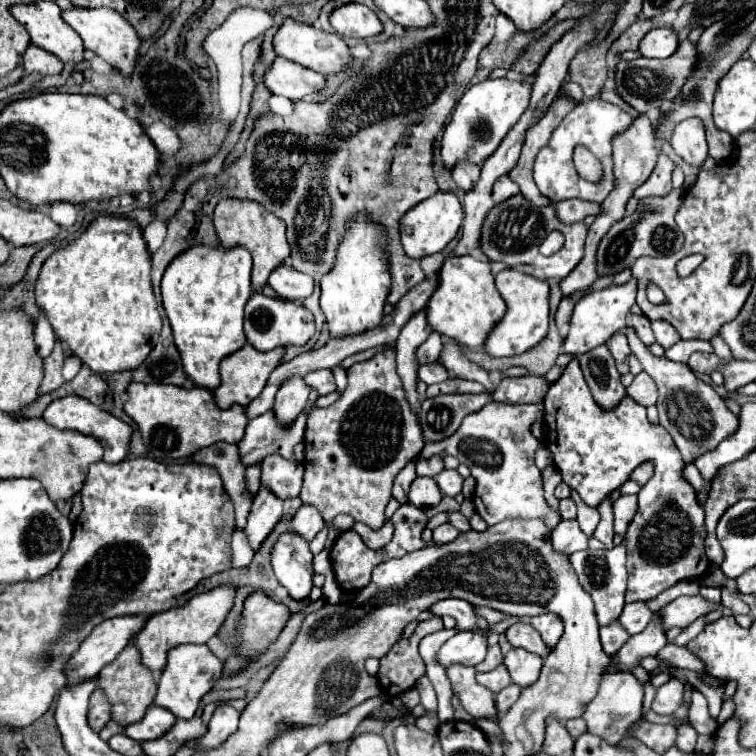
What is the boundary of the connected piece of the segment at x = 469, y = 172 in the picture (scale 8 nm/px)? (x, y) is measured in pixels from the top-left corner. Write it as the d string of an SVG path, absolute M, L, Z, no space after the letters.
M463 161L463 165L455 165L455 169L453 169L451 173L453 173L455 183L457 183L461 189L469 191L469 189L473 189L473 185L477 183L479 171L481 171L479 165L467 165L467 161Z

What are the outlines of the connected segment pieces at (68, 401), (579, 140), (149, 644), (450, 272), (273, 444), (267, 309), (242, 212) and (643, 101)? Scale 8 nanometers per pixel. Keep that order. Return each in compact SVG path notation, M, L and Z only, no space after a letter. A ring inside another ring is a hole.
M67 395L61 399L55 399L47 405L47 409L43 411L43 419L47 423L51 423L57 429L75 429L79 433L91 435L95 439L99 439L105 449L105 461L107 463L119 463L127 457L129 453L129 437L131 437L131 427L127 423L123 423L121 419L113 417L111 413L105 413L103 409L99 409L97 405L91 405L89 401L83 401L81 397L75 395Z
M585 99L581 101L563 121L561 125L553 131L551 141L539 151L537 159L535 159L535 167L533 167L533 179L539 187L539 191L549 197L553 203L561 201L561 199L569 199L569 197L579 197L579 199L587 199L593 203L601 203L609 191L613 189L613 161L611 161L611 137L619 131L623 131L629 123L633 121L633 117L623 111L621 107L603 101L603 99ZM577 145L587 147L601 163L603 163L603 177L599 181L585 181L577 175L575 167L573 167L573 149Z
M219 585L205 593L193 595L183 607L173 607L169 611L151 615L135 637L135 645L141 651L143 665L149 667L151 671L161 671L165 667L165 655L171 647L177 647L181 643L207 643L213 635L217 635L229 609L233 607L233 599L235 599L235 587Z
M451 255L445 259L437 275L437 289L427 303L427 321L443 337L461 341L467 347L481 347L491 327L503 317L505 303L495 289L489 261L479 261L471 255Z
M305 410L299 413L291 429L279 429L279 425L275 425L275 413L271 411L259 415L257 419L251 419L247 423L243 439L239 441L239 453L243 463L253 465L257 461L263 461L269 453L277 451L285 459L295 461L299 465L299 461L293 455L293 447L303 441L307 413L309 411Z
M257 291L249 297L245 305L245 335L247 341L257 351L269 351L273 347L285 347L285 345L305 345L313 333L315 333L313 315L295 301L267 297L261 291Z
M223 199L215 207L215 229L219 235L219 243L223 247L235 247L243 245L253 257L253 287L261 289L267 283L269 273L283 263L283 259L291 253L291 247L285 237L285 225L279 221L279 217L267 213L263 205L257 201L239 201L239 199Z
M681 41L675 55L667 59L633 59L633 61L619 61L615 69L615 91L623 97L623 101L633 107L639 113L647 113L653 107L661 107L665 99L675 99L679 95L679 89L683 81L691 75L691 69L695 67L697 51L691 41Z

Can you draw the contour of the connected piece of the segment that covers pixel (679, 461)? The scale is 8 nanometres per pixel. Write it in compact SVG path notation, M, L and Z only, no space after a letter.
M571 359L569 365L563 369L561 377L549 387L545 395L545 415L543 415L549 433L545 437L547 449L553 453L555 467L561 471L563 481L573 487L586 505L597 508L599 503L611 492L618 489L629 478L633 469L643 461L653 461L657 471L653 477L643 485L639 493L639 511L633 519L633 523L627 529L627 573L629 573L629 585L625 603L635 601L649 601L655 599L661 591L675 585L683 579L695 579L707 573L709 559L705 557L705 513L703 507L695 501L695 489L681 477L683 469L683 457L679 457L679 449L675 449L675 443L671 441L671 435L663 427L653 427L647 419L645 407L641 407L637 401L631 401L629 397L623 397L619 407L615 409L601 409L595 405L595 399L591 397L591 391L583 379L583 373L579 369L579 361Z

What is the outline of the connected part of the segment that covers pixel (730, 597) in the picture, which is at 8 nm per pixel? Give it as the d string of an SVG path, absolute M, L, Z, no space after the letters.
M723 587L721 595L723 595L723 607L729 607L733 613L743 613L743 615L749 613L749 605L745 601L741 601L737 589Z

